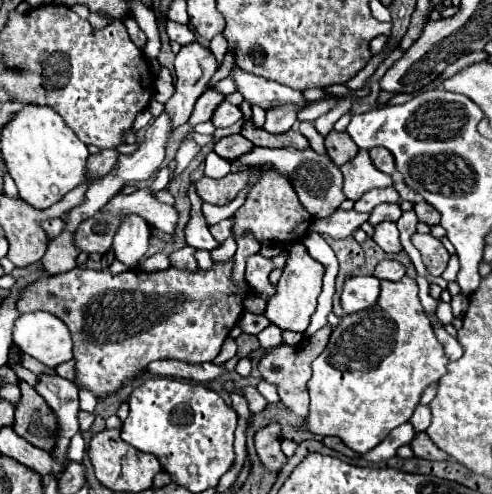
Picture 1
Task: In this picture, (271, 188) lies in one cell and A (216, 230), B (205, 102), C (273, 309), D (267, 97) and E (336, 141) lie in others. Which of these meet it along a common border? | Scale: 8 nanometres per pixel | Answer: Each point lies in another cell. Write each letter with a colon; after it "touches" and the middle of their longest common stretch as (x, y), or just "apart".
A: touches (232, 225)
B: apart
C: touches (291, 243)
D: apart
E: apart

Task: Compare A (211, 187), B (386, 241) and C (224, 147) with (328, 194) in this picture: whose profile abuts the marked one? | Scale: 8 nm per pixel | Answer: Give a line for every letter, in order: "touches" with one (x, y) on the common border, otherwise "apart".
A: touches (241, 168)
B: apart
C: touches (242, 155)

